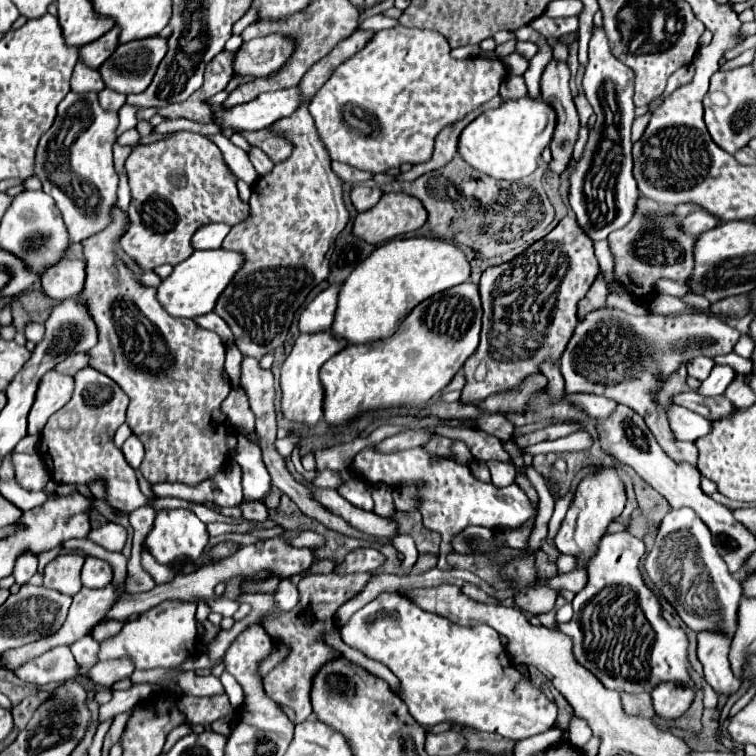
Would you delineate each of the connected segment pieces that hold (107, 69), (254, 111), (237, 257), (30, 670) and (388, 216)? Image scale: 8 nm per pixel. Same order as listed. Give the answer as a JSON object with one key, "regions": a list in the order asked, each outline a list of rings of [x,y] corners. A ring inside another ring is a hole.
{"regions":[[[[165,37],[137,39],[131,43],[123,43],[115,49],[115,55],[103,63],[99,69],[107,87],[117,93],[141,93],[151,83],[157,65],[167,53]]],[[[289,87],[273,93],[261,93],[253,101],[237,105],[233,109],[215,111],[215,119],[217,123],[223,123],[233,129],[257,131],[273,125],[283,117],[289,117],[303,103],[305,99],[301,97],[299,87]]],[[[227,249],[195,251],[189,259],[175,265],[173,273],[165,281],[161,281],[157,289],[157,299],[173,317],[193,319],[211,313],[219,295],[227,289],[227,283],[231,283],[231,279],[239,273],[239,267],[243,267],[243,253]]],[[[58,646],[27,663],[23,667],[17,667],[15,677],[27,683],[35,685],[47,685],[47,683],[61,683],[77,673],[77,663],[69,646]]],[[[385,193],[381,201],[357,215],[353,233],[367,243],[383,243],[397,235],[417,231],[427,221],[423,203],[407,193]]]]}

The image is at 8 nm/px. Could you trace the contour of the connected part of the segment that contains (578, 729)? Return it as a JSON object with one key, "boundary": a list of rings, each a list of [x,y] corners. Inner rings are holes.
{"boundary":[[[573,717],[567,735],[569,735],[569,743],[571,743],[573,747],[583,747],[583,745],[591,739],[591,729],[587,727],[587,723],[585,723],[583,719]]]}

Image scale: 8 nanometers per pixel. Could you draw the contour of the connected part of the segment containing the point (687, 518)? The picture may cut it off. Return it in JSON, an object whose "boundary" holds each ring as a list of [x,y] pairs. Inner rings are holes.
{"boundary":[[[683,507],[665,515],[655,545],[645,555],[643,567],[647,579],[659,587],[661,595],[673,605],[681,621],[691,631],[719,631],[733,639],[743,589],[741,583],[727,571],[727,565],[715,551],[711,531],[707,531],[695,511]],[[667,571],[671,571],[671,579],[667,579]]]}

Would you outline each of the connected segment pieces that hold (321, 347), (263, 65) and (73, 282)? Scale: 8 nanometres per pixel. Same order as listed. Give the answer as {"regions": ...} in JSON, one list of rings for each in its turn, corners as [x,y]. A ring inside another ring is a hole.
{"regions":[[[[331,331],[307,333],[307,335],[297,337],[293,351],[289,353],[289,357],[285,359],[285,363],[281,367],[281,391],[283,391],[281,409],[287,419],[301,421],[307,425],[315,425],[317,421],[321,421],[325,391],[323,391],[323,385],[319,379],[319,369],[327,359],[331,359],[335,353],[339,353],[345,345],[347,343],[343,343],[343,339],[335,339],[335,335],[331,335]]],[[[271,33],[257,37],[241,45],[235,55],[235,75],[271,73],[287,61],[295,51],[295,41],[283,33]]],[[[61,259],[59,263],[55,263],[45,271],[45,275],[41,277],[41,283],[43,283],[45,295],[55,301],[75,297],[79,291],[83,291],[85,261]]]]}

